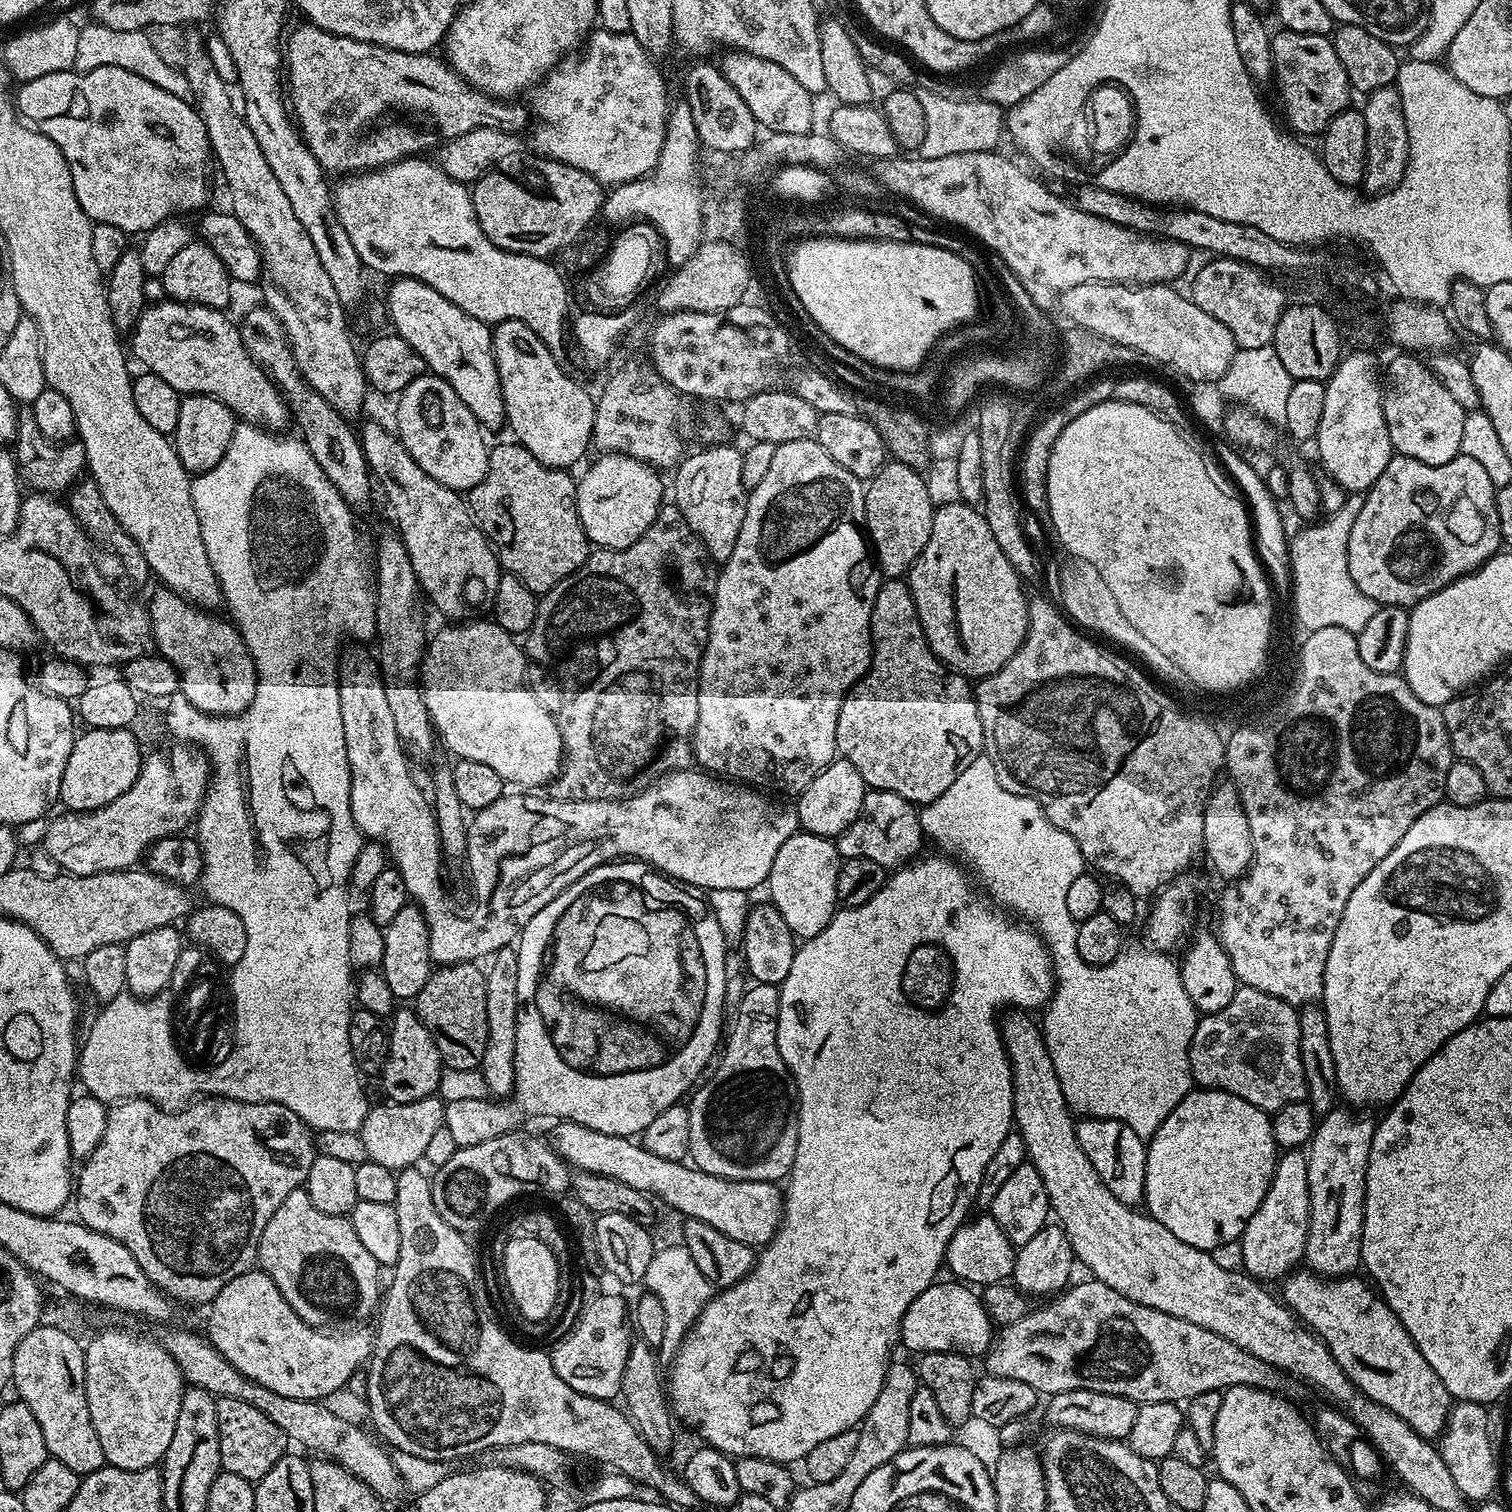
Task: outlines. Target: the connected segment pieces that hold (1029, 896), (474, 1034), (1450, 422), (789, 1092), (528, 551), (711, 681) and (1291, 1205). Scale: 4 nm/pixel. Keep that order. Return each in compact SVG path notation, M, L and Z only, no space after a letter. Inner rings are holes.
M981 754L978 758L974 758L974 762L970 762L970 766L966 766L966 770L962 770L962 774L958 774L958 778L954 778L952 785L938 798L934 798L934 802L923 805L919 809L919 813L920 824L924 828L925 837L932 838L934 836L937 842L945 848L941 849L949 857L955 858L965 869L971 870L973 868L976 871L977 877L975 876L975 879L978 881L979 887L999 907L1015 914L1021 921L1027 922L1035 931L1039 932L1040 937L1044 940L1044 945L1051 952L1054 987L1052 998L1042 1012L1045 1020L1045 1024L1042 1024L1042 1035L1044 1037L1044 1045L1050 1056L1050 1062L1054 1062L1054 1070L1058 1072L1058 1082L1062 1085L1062 1094L1066 1098L1069 1109L1073 1113L1081 1112L1079 1115L1084 1118L1120 1120L1126 1126L1130 1126L1130 1130L1134 1130L1134 1134L1151 1138L1158 1130L1158 1126L1162 1126L1162 1122L1166 1122L1166 1118L1174 1110L1174 1106L1178 1106L1178 1102L1182 1102L1182 1098L1186 1098L1188 1093L1193 1091L1194 1088L1192 1071L1188 1061L1188 1051L1192 1045L1192 1035L1196 1029L1198 1013L1194 1002L1190 1002L1190 994L1186 994L1186 986L1182 986L1179 963L1169 953L1157 952L1155 948L1147 946L1141 946L1141 948L1125 947L1116 955L1114 962L1109 964L1088 964L1080 957L1076 949L1078 923L1070 916L1070 911L1066 908L1066 892L1070 887L1068 884L1068 852L1077 852L1078 842L1074 842L1074 838L1070 838L1070 834L1066 834L1066 830L1058 830L1058 826L1054 826L1054 822L1050 822L1046 818L1046 814L1040 808L1040 804L1034 798L1023 796L1022 794L1010 794L1010 790L1006 790L1006 786L1002 786L1002 782L998 782L998 774L994 771L994 762L987 754ZM1147 1016L1148 1036L1144 1036L1144 1019ZM1095 1080L1100 1084L1104 1084L1109 1080L1109 1084L1104 1084L1101 1088L1095 1088L1092 1085Z
M476 962L440 966L416 995L414 1011L422 1026L430 1030L441 1061L458 1071L479 1069L486 1054L486 972Z
M1400 354L1382 372L1382 395L1384 398L1384 417L1386 430L1390 430L1390 442L1399 455L1426 462L1429 466L1442 466L1461 455L1463 422L1466 411L1457 399L1450 394L1429 365L1423 360L1415 360L1415 355Z
M753 983L745 987L742 1006L738 1006L738 1014L730 1022L732 1033L729 1036L727 1033L723 1041L722 1051L715 1065L716 1073L708 1081L705 1079L691 1093L692 1101L687 1101L690 1124L688 1156L691 1163L706 1174L714 1174L727 1180L780 1182L792 1171L794 1154L798 1150L800 1105L796 1099L792 1071L786 1066L778 1050L779 1009L780 990L777 985Z
M509 442L509 444L500 444L497 448L493 447L488 454L488 469L486 470L485 477L482 478L471 491L467 493L466 503L468 505L468 511L471 512L473 520L481 530L484 531L484 535L488 538L488 543L492 545L496 550L497 557L500 561L501 569L507 575L517 576L524 585L531 591L537 594L543 594L549 592L558 582L562 582L562 578L566 578L570 574L574 574L574 570L578 570L586 562L588 553L590 551L590 541L586 530L582 526L582 522L578 518L578 510L576 509L576 485L577 481L572 480L573 473L563 468L547 468L542 466L542 462L538 462L538 458L534 458L534 454L530 454L530 450L526 450L515 442Z
M814 438L810 440L795 440L794 442L776 445L774 459L770 461L770 470L766 470L766 478L762 478L762 482L758 482L758 486L754 486L749 491L746 518L742 518L742 530L738 530L738 542L734 542L734 554L730 554L730 558L723 561L722 567L719 569L716 578L716 593L712 595L712 617L708 623L708 641L704 647L704 657L700 663L698 722L692 731L690 743L692 745L692 754L695 763L699 765L703 771L709 774L715 774L721 778L731 778L741 785L751 786L753 789L763 790L768 794L785 792L785 794L789 796L788 798L792 798L802 790L806 790L806 786L810 786L810 782L814 782L816 775L826 766L830 766L832 760L837 759L836 731L838 730L838 714L842 710L842 702L847 698L852 685L857 684L857 682L867 674L869 668L872 667L872 611L874 610L874 598L878 598L878 590L882 583L882 573L879 567L874 563L874 552L870 547L870 541L866 535L866 525L864 523L865 491L865 481L858 479L854 474L850 474L850 470L838 466L838 462L834 462L834 458L830 458L830 454L826 454L826 450L822 450L822 446Z
M1300 1150L1281 1151L1270 1186L1258 1210L1254 1210L1254 1214L1246 1222L1246 1230L1239 1238L1243 1271L1261 1282L1276 1279L1279 1281L1287 1277L1304 1259L1309 1222L1310 1186L1307 1155Z

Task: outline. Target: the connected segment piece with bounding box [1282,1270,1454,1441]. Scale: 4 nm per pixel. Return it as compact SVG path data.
M1311 1270L1300 1271L1293 1271L1283 1281L1283 1303L1323 1340L1358 1391L1378 1406L1394 1410L1419 1436L1435 1441L1448 1424L1454 1397L1434 1374L1430 1362L1422 1358L1422 1350L1406 1334L1406 1326L1383 1296L1357 1278L1325 1278Z

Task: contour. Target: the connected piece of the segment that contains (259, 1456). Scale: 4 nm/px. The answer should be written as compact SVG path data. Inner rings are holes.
M219 1398L216 1409L221 1469L253 1482L262 1479L266 1470L270 1470L270 1466L286 1454L287 1448L284 1447L289 1447L288 1437L279 1426L270 1422L270 1418L266 1418L266 1414L262 1414L262 1410L254 1410L250 1402L242 1402L238 1398Z

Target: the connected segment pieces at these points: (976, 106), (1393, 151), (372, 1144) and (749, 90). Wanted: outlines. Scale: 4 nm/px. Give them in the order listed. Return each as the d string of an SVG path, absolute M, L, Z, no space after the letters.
M948 80L938 82L919 83L915 87L916 97L922 102L923 110L926 111L926 138L923 139L920 150L926 158L946 157L950 154L968 152L993 151L998 145L998 134L1002 132L1002 110L996 103L985 100L978 94L962 84L950 84Z
M1395 86L1367 93L1362 111L1366 118L1366 170L1362 181L1365 193L1379 194L1398 186L1404 177L1410 154L1410 138L1406 118L1402 114L1402 98Z
M433 1094L418 1102L393 1104L383 1102L369 1107L364 1125L360 1127L359 1136L366 1146L368 1159L378 1162L378 1166L386 1166L393 1170L411 1168L424 1156L424 1151L432 1144L436 1131L441 1131L444 1122L445 1102L439 1095Z
M728 50L725 56L718 60L720 73L742 94L742 102L750 106L750 114L754 114L757 125L769 133L806 134L812 131L812 109L814 96L788 74L778 62L767 61L752 53Z

